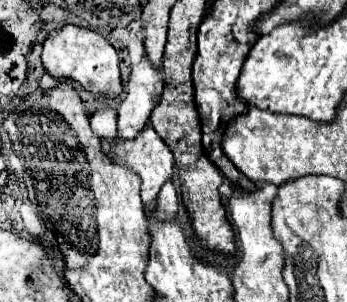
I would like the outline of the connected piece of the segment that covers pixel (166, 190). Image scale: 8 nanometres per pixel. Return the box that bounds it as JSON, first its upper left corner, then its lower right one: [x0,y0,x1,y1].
[157,182,177,220]

